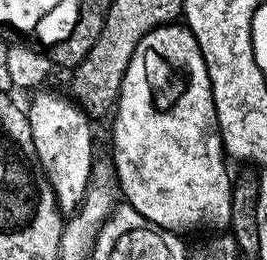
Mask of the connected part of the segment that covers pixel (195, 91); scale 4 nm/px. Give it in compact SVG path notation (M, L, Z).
M174 21L163 27L151 28L138 41L125 70L112 119L111 162L124 202L143 213L147 221L174 233L186 233L196 227L228 228L233 204L231 174L225 168L227 156L221 145L221 135L217 132L217 114L207 65L188 27Z

